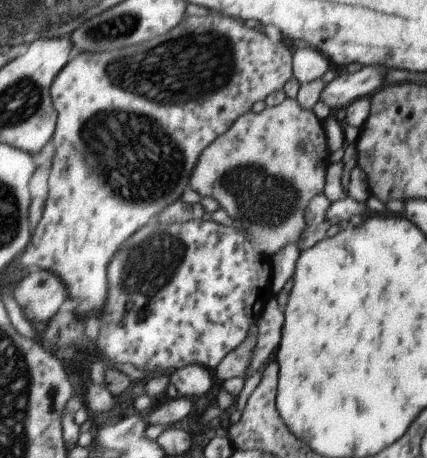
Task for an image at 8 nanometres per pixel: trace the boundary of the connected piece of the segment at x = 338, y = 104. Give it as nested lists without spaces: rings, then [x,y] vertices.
[[[363,66],[354,74],[339,74],[321,90],[319,101],[327,104],[332,112],[347,107],[356,99],[361,99],[379,85],[384,85],[381,72],[377,72],[373,66]]]

